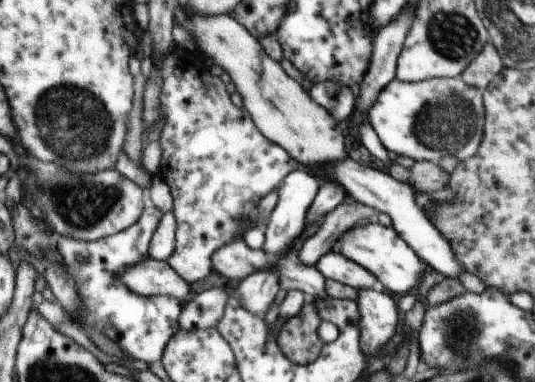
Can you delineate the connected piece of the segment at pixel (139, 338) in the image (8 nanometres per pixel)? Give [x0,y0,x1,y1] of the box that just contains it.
[34,204,185,363]

